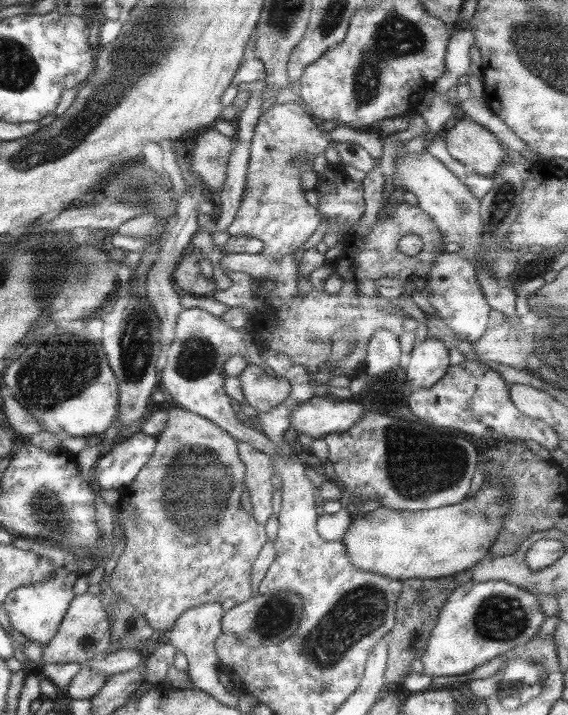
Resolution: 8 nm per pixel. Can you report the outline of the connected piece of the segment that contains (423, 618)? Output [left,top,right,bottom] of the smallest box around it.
[383,570,470,690]

